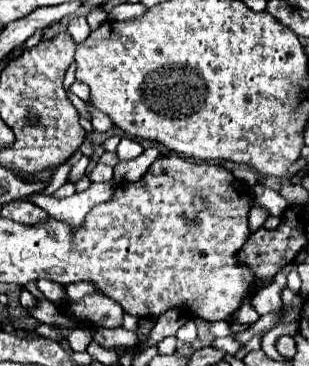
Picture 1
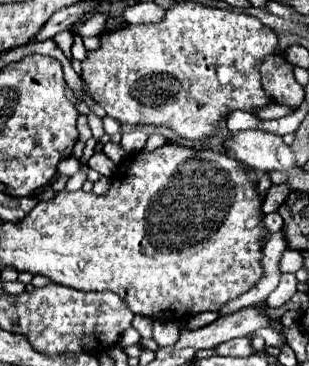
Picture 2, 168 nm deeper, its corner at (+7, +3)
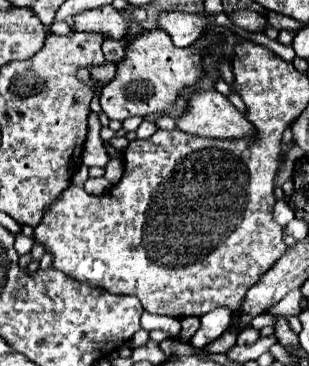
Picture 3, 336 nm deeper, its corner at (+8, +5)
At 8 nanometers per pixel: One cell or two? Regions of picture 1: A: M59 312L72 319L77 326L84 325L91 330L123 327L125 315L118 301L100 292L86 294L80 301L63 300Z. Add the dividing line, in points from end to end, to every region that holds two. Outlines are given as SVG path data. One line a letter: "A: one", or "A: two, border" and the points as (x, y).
A: one

